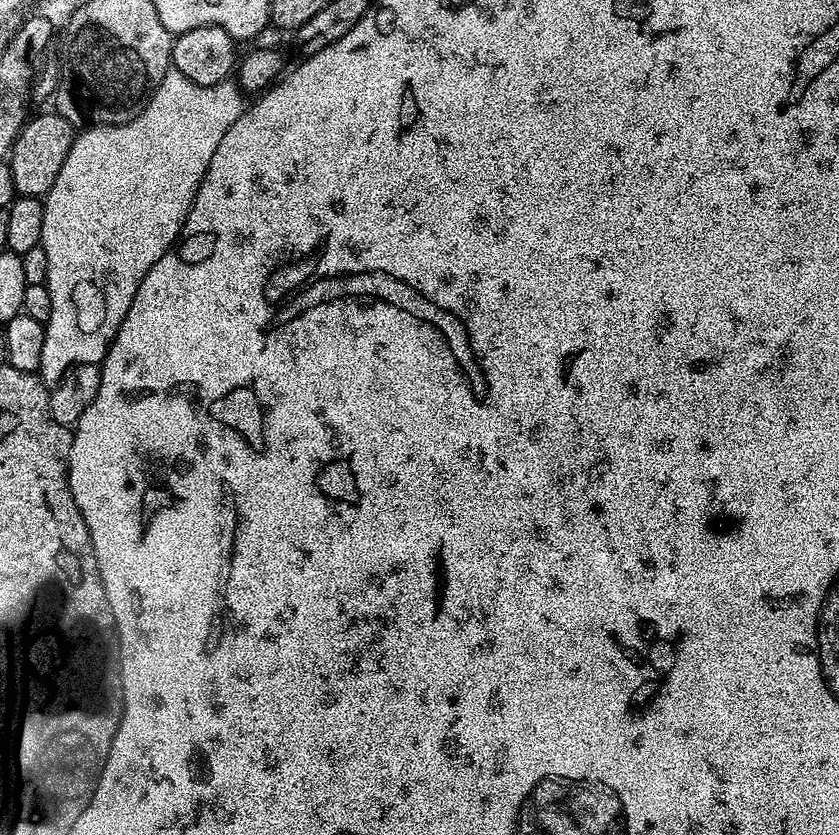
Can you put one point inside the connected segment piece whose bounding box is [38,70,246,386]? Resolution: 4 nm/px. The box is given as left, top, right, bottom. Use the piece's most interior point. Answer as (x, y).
(119, 203)

